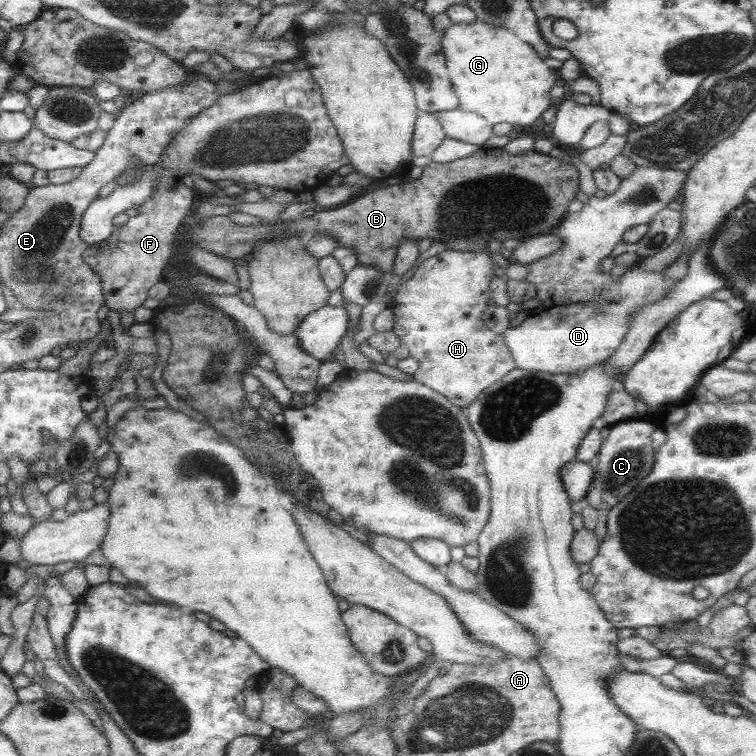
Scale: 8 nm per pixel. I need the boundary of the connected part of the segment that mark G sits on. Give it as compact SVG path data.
M477 18L471 23L449 22L441 35L441 47L459 110L477 114L491 125L505 122L519 129L533 125L549 108L549 89L559 79L556 70L547 67L534 48L516 38L508 29L493 27Z

